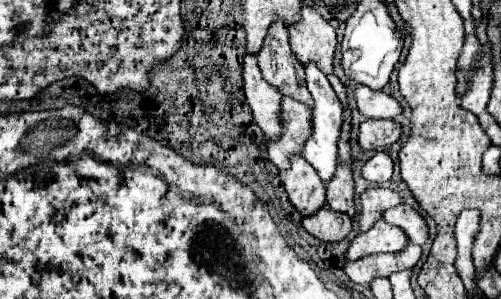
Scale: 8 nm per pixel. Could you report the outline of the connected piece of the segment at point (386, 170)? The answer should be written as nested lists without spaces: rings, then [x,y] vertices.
[[[376,152],[366,164],[362,166],[362,176],[368,182],[386,182],[392,176],[392,160],[386,152]]]

